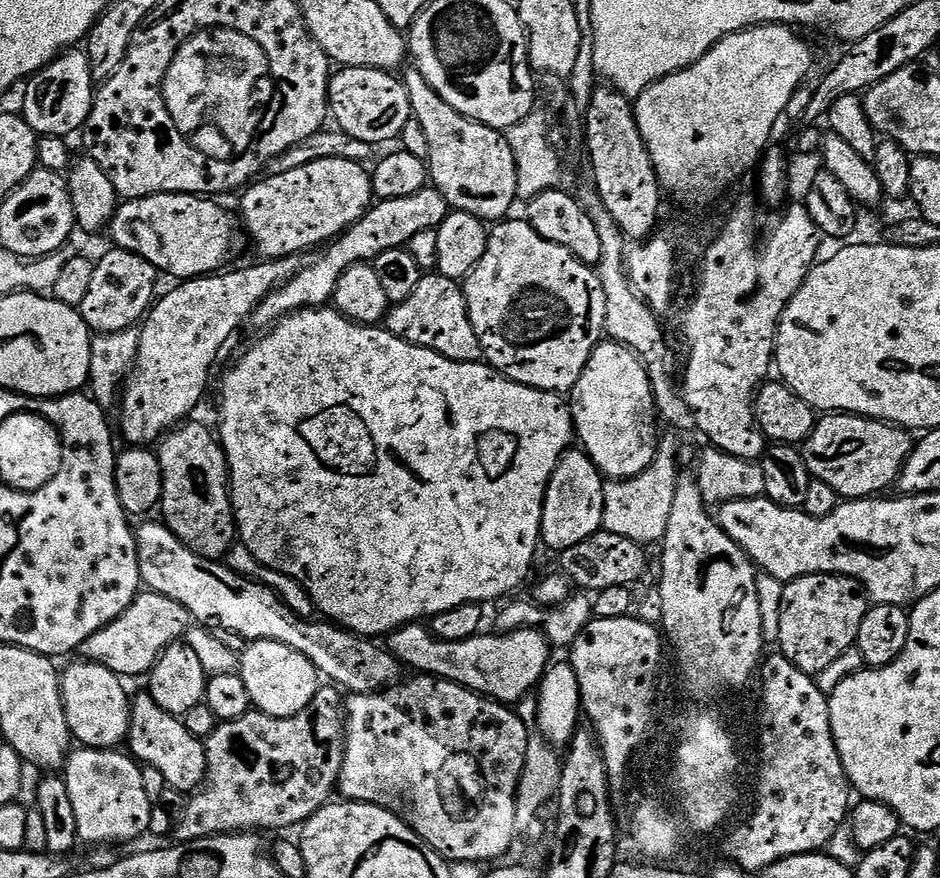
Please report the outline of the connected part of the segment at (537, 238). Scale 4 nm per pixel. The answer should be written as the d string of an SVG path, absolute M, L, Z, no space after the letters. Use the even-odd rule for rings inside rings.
M505 218L499 221L489 231L485 253L482 254L482 258L478 264L474 266L474 270L470 270L470 274L465 276L462 281L466 306L470 314L470 326L474 326L474 334L478 334L478 342L480 343L483 359L491 364L497 372L502 373L506 378L510 378L522 386L530 386L543 392L568 394L571 392L572 387L575 386L575 383L578 382L579 375L582 374L583 368L591 356L591 352L606 336L604 330L604 323L606 322L606 294L602 290L600 274L593 265L584 264L574 254L570 254L570 250L566 250L562 246L558 246L554 242L542 238L542 234L538 234L528 225L527 219L512 219Z

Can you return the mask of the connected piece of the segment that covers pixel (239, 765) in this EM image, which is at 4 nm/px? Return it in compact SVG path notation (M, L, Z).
M321 686L317 688L310 706L306 706L306 710L302 710L290 718L274 718L265 712L249 710L246 714L242 714L242 718L234 718L233 720L217 723L216 728L208 735L207 740L204 741L204 753L206 754L206 770L208 771L206 786L191 793L190 800L192 800L192 804L190 802L185 803L178 819L175 821L174 836L179 843L189 844L207 836L222 836L249 830L260 830L256 828L288 828L291 824L296 824L295 826L303 825L304 821L309 820L318 809L333 799L334 789L337 787L340 778L340 767L344 757L341 689L336 686Z

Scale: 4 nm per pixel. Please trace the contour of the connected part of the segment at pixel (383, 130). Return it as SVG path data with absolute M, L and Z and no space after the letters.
M341 67L337 72L328 82L328 111L331 119L336 119L335 127L373 146L399 138L403 126L412 118L410 94L403 79L395 80L391 71L382 68Z

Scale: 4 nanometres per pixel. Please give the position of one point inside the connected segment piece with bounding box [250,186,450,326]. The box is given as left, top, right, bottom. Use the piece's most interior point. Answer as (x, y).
(388, 224)

